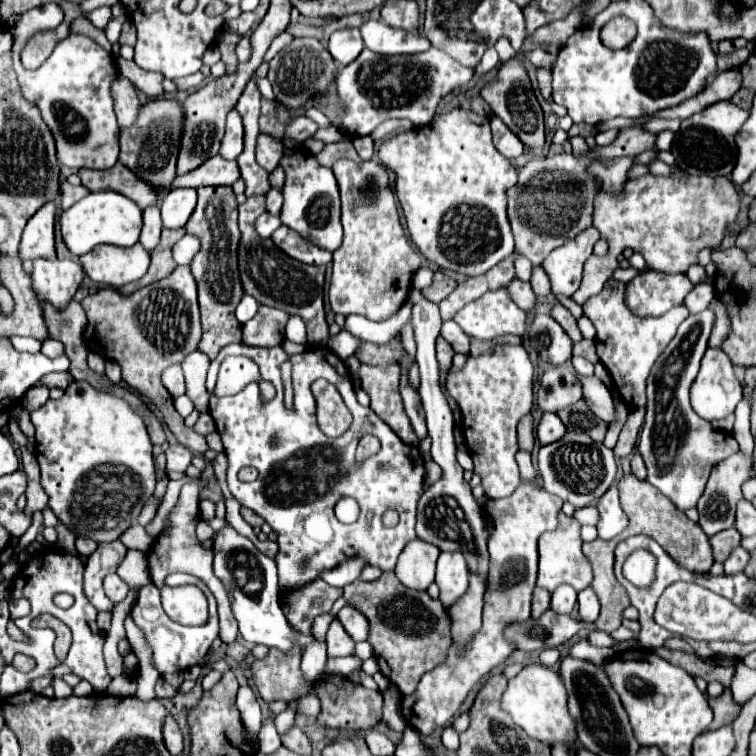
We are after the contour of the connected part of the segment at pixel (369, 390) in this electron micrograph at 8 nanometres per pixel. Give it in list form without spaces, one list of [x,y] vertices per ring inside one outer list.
[[[362,364],[360,372],[356,374],[356,380],[360,380],[362,390],[370,396],[370,408],[388,422],[388,426],[406,442],[412,446],[418,446],[418,436],[410,424],[410,418],[406,416],[402,396],[400,396],[400,366],[388,366],[386,370],[376,366]]]

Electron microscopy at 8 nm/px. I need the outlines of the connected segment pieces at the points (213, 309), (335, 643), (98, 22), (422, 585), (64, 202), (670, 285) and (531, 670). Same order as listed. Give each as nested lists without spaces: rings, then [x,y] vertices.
[[[204,186],[198,188],[198,204],[188,224],[184,226],[186,234],[194,234],[200,240],[200,250],[194,256],[190,270],[198,284],[198,302],[202,314],[202,340],[198,350],[204,352],[210,360],[218,356],[226,344],[242,342],[240,322],[234,316],[234,310],[244,294],[242,282],[238,278],[238,210],[236,196],[230,186]]]
[[[338,618],[328,628],[326,644],[328,644],[328,658],[350,656],[350,654],[354,654],[354,646],[356,646],[356,642],[350,638],[350,634],[346,634],[344,626],[338,622]]]
[[[102,6],[102,8],[98,8],[98,10],[92,10],[92,14],[86,14],[86,18],[88,18],[96,28],[104,30],[106,24],[108,24],[108,20],[112,18],[112,12],[110,12],[108,6]]]
[[[414,540],[406,546],[396,564],[398,580],[412,590],[428,590],[434,582],[434,570],[440,550],[424,540]]]
[[[64,182],[64,184],[62,184],[62,198],[60,198],[62,210],[70,208],[74,202],[78,202],[80,198],[84,198],[84,196],[88,196],[88,194],[90,194],[90,190],[86,190],[82,184],[80,184],[80,186],[70,186],[68,182]]]
[[[646,270],[640,276],[636,276],[632,282],[628,282],[628,286],[626,286],[626,304],[636,316],[662,316],[670,308],[680,306],[684,302],[684,298],[692,292],[692,288],[694,288],[694,284],[688,280],[686,274],[666,276],[658,270]]]
[[[528,664],[510,682],[502,696],[502,708],[512,716],[512,720],[534,740],[554,746],[558,742],[568,746],[570,754],[578,752],[578,736],[574,730],[574,718],[568,712],[568,698],[562,676],[548,666]]]

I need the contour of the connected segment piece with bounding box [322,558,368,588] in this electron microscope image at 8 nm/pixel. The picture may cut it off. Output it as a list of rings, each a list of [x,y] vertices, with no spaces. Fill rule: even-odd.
[[[350,558],[350,560],[346,560],[344,564],[336,566],[334,570],[326,572],[326,574],[322,576],[322,580],[324,580],[324,582],[328,582],[328,584],[332,584],[332,586],[344,588],[346,584],[354,582],[354,580],[362,574],[364,566],[368,566],[366,558]]]

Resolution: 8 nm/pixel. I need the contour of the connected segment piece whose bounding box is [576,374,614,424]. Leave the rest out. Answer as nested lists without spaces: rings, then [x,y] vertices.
[[[576,374],[576,378],[582,382],[582,400],[586,400],[588,408],[596,416],[600,416],[604,422],[610,424],[614,420],[614,400],[612,400],[612,394],[608,392],[606,384],[596,376]]]

